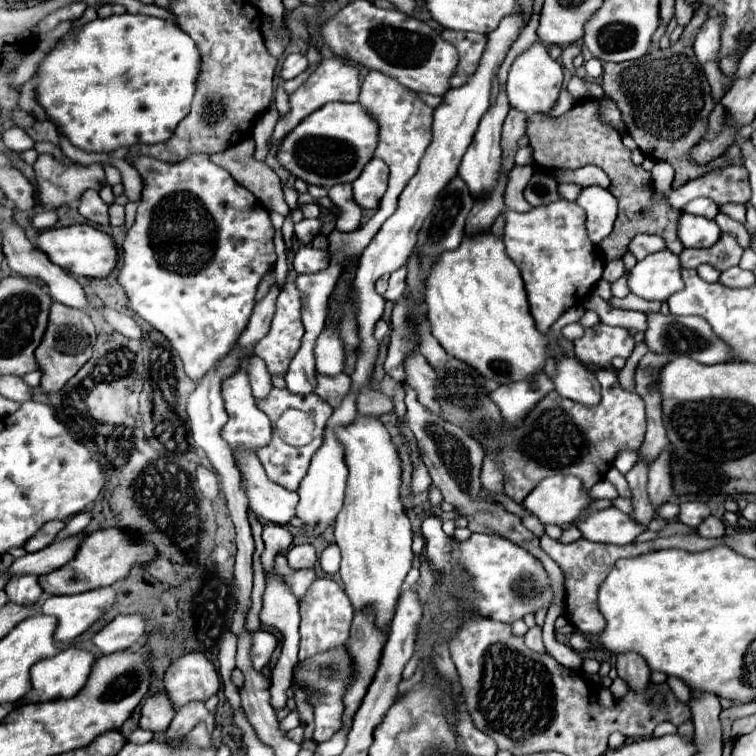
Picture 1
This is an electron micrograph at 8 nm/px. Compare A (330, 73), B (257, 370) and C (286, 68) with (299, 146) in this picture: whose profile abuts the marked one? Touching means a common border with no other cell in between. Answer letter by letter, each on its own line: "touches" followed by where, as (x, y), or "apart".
A: touches (313, 112)
B: apart
C: apart

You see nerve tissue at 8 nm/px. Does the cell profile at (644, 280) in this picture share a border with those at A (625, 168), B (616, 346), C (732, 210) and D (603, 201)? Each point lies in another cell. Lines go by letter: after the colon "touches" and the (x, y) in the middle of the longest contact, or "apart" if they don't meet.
A: touches (672, 252)
B: apart
C: apart
D: apart

